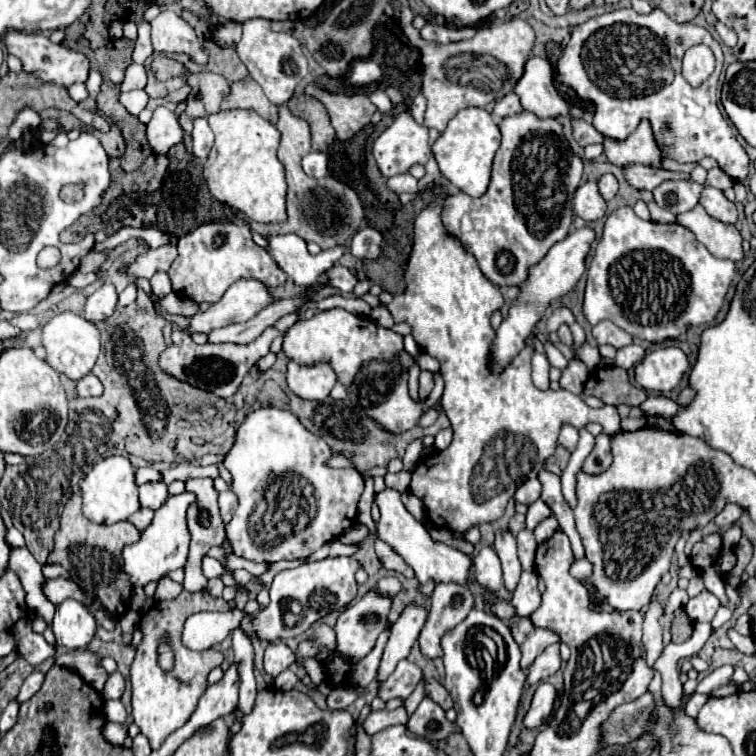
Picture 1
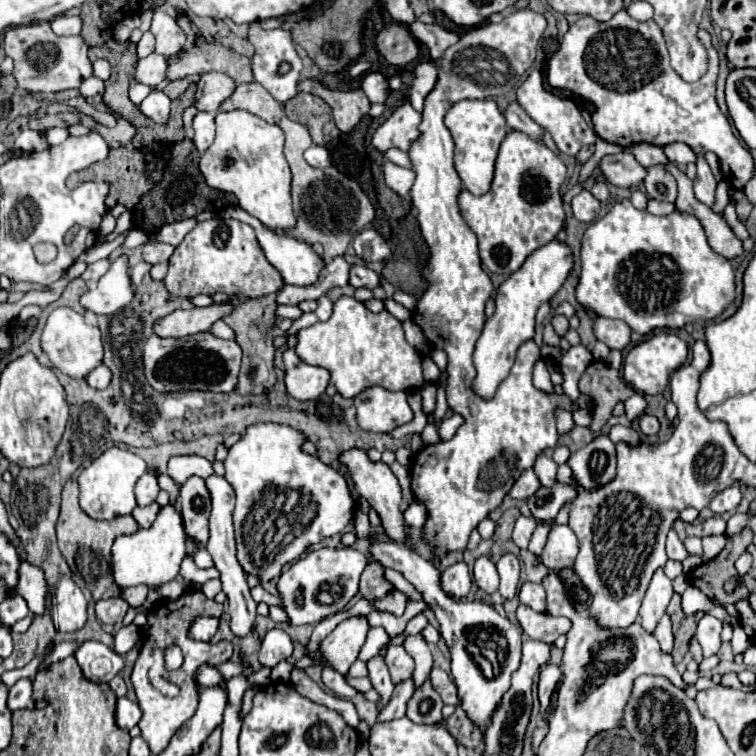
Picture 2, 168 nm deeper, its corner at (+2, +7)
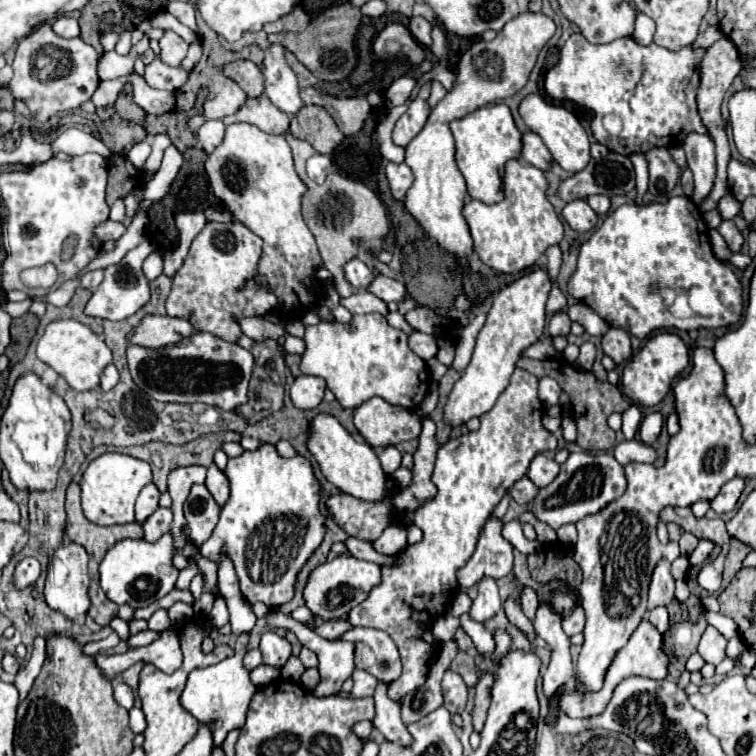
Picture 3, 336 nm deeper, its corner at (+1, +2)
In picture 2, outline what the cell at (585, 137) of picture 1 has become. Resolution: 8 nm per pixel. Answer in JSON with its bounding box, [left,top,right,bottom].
[517,71,597,157]

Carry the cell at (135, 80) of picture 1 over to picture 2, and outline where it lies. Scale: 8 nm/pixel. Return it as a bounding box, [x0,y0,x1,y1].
[135,53,167,87]

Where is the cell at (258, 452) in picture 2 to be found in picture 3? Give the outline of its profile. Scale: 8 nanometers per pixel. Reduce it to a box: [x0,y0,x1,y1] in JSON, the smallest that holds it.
[200,444,326,608]

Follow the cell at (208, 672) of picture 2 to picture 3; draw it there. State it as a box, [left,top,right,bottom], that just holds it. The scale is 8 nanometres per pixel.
[180,634,256,746]

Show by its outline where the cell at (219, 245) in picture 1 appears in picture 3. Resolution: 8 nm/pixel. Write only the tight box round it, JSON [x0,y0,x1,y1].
[166,222,276,342]

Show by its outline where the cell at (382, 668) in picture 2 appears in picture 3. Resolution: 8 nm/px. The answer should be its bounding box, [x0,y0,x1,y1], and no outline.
[372,682,412,744]

